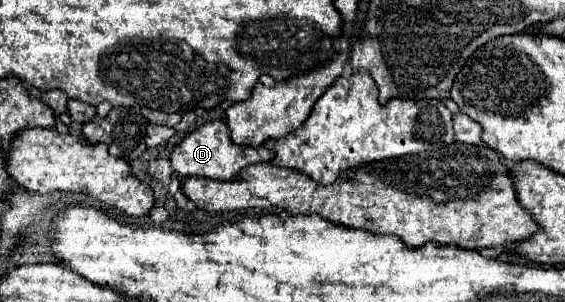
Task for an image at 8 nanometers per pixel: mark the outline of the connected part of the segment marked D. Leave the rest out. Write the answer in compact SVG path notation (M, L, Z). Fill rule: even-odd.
M224 119L218 121L208 121L202 127L194 129L190 135L186 135L172 151L172 169L176 171L178 177L208 177L208 179L218 179L218 181L230 181L236 177L236 173L250 163L262 163L262 161L272 161L274 153L262 145L258 147L240 147L232 143L230 139L230 129Z

